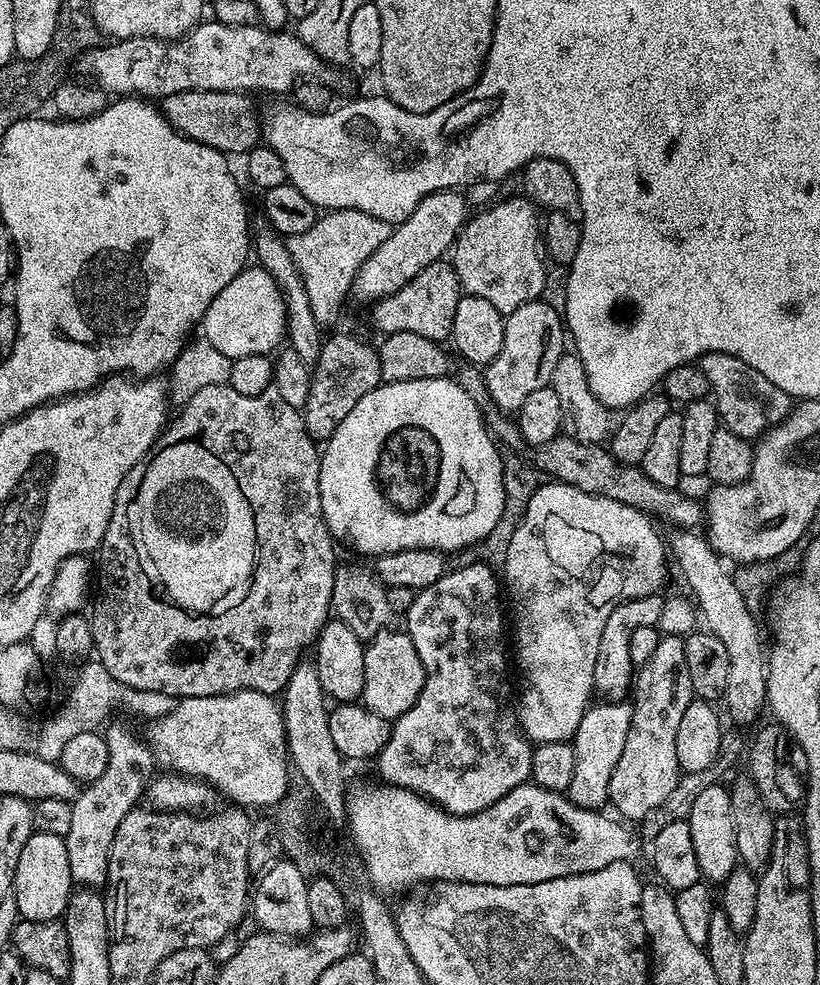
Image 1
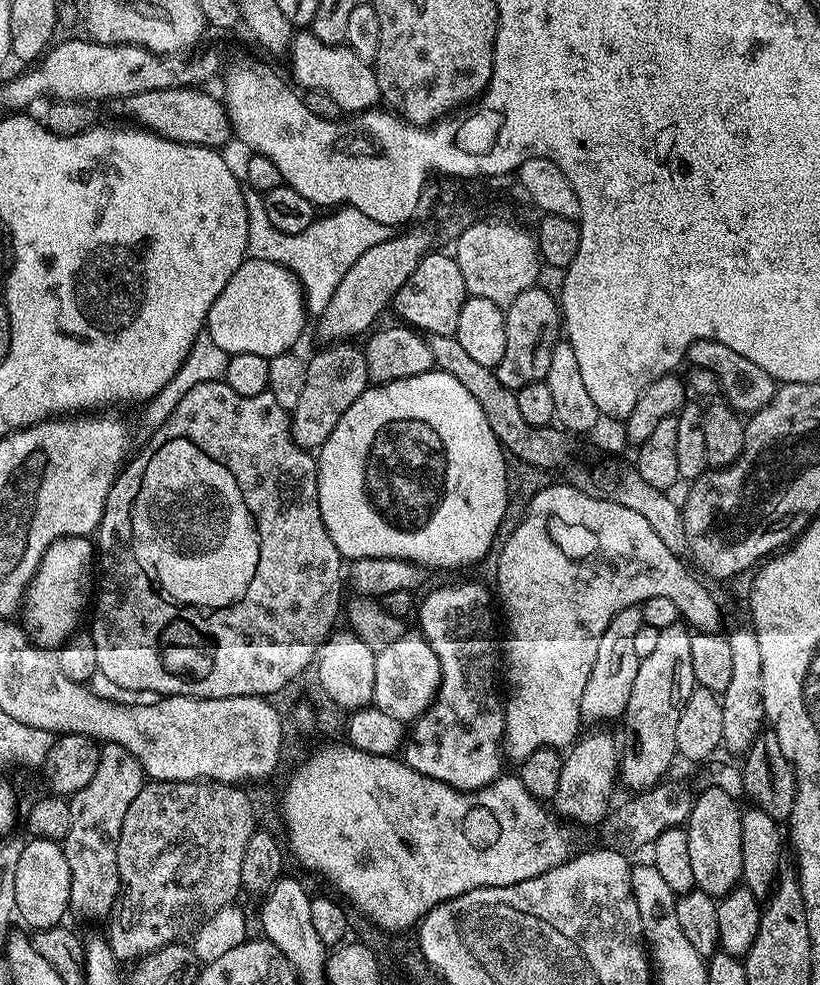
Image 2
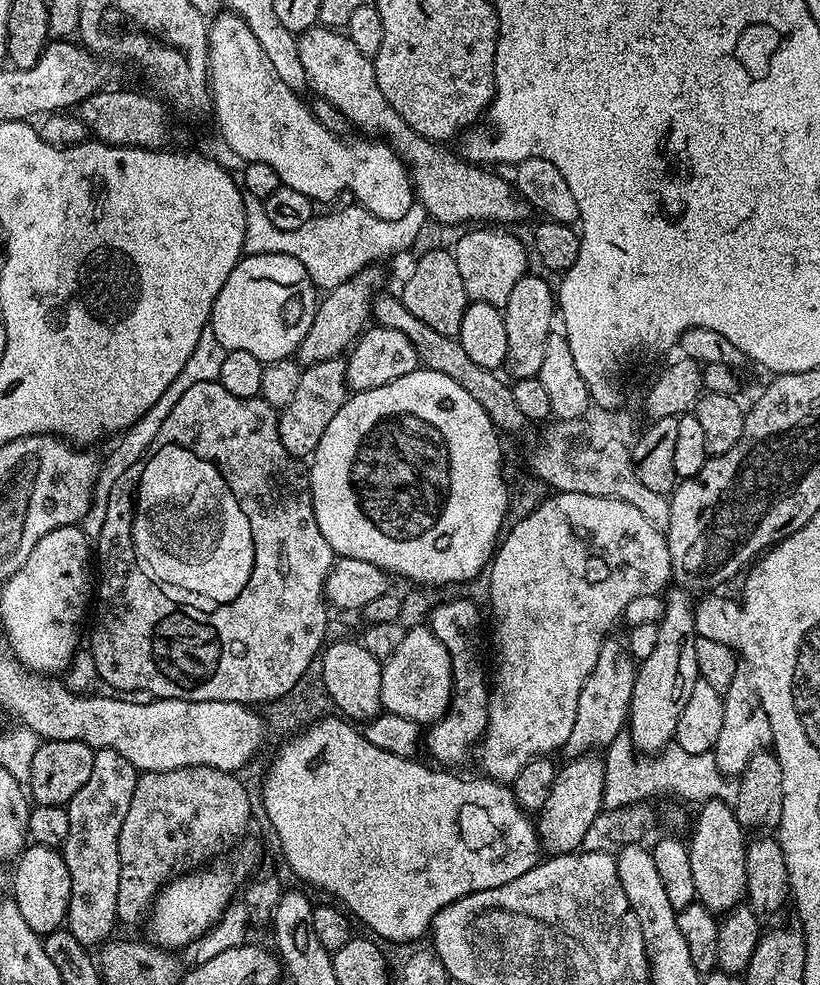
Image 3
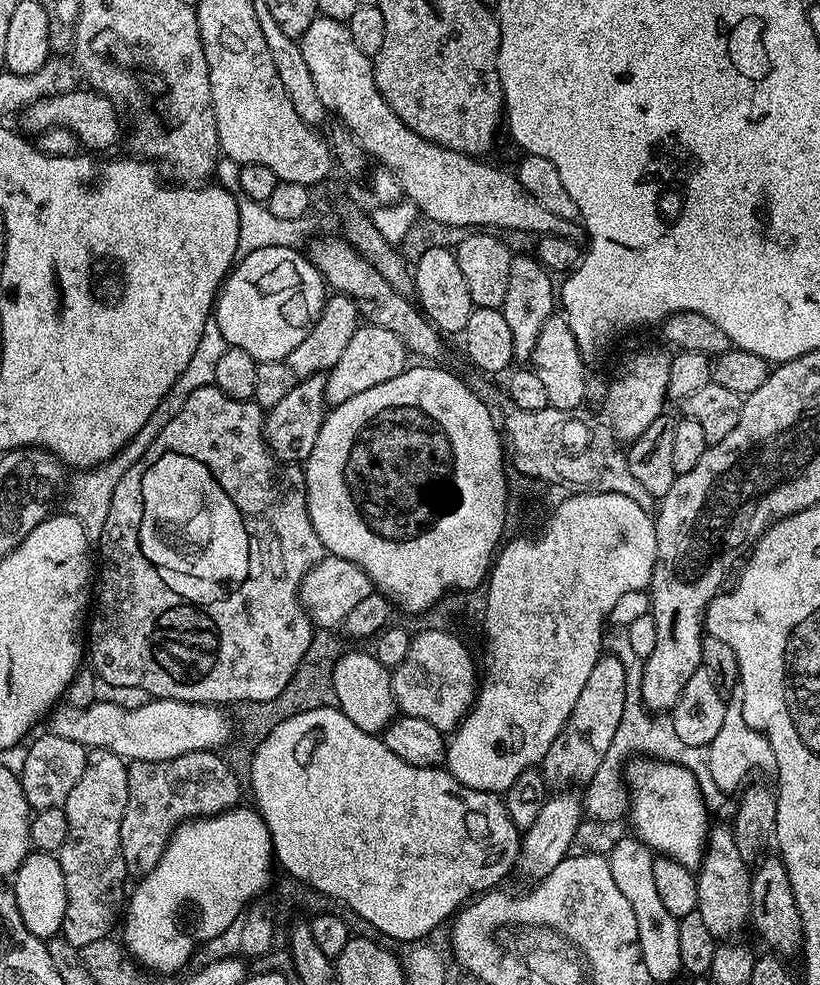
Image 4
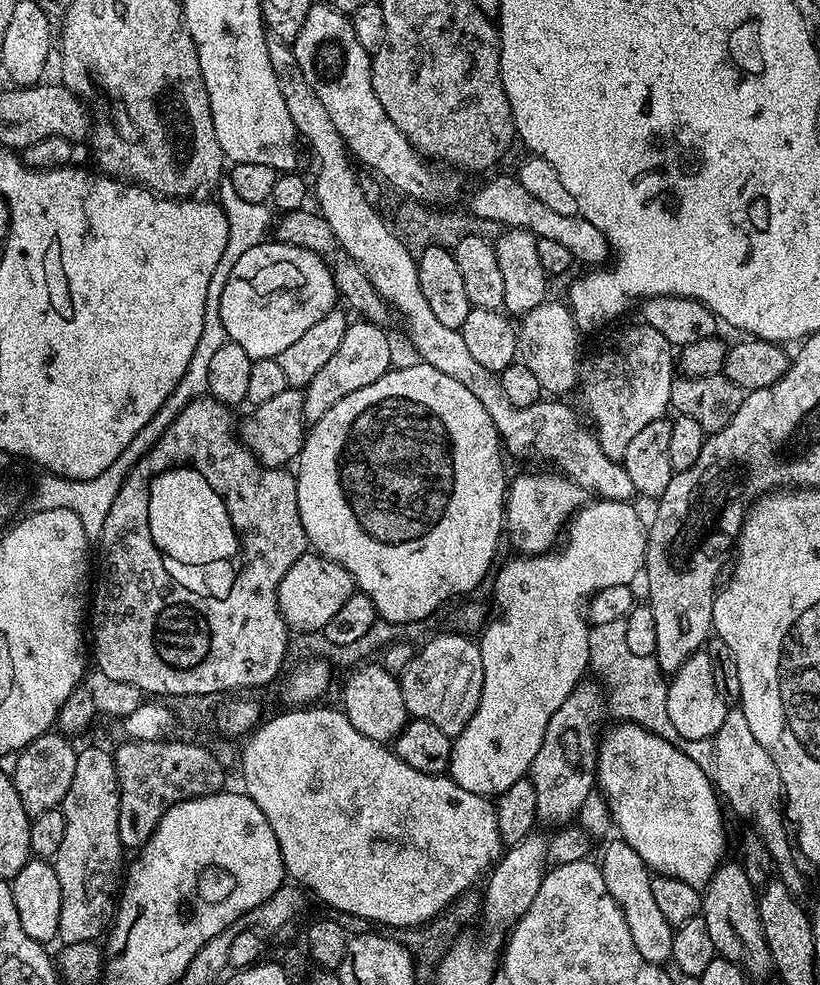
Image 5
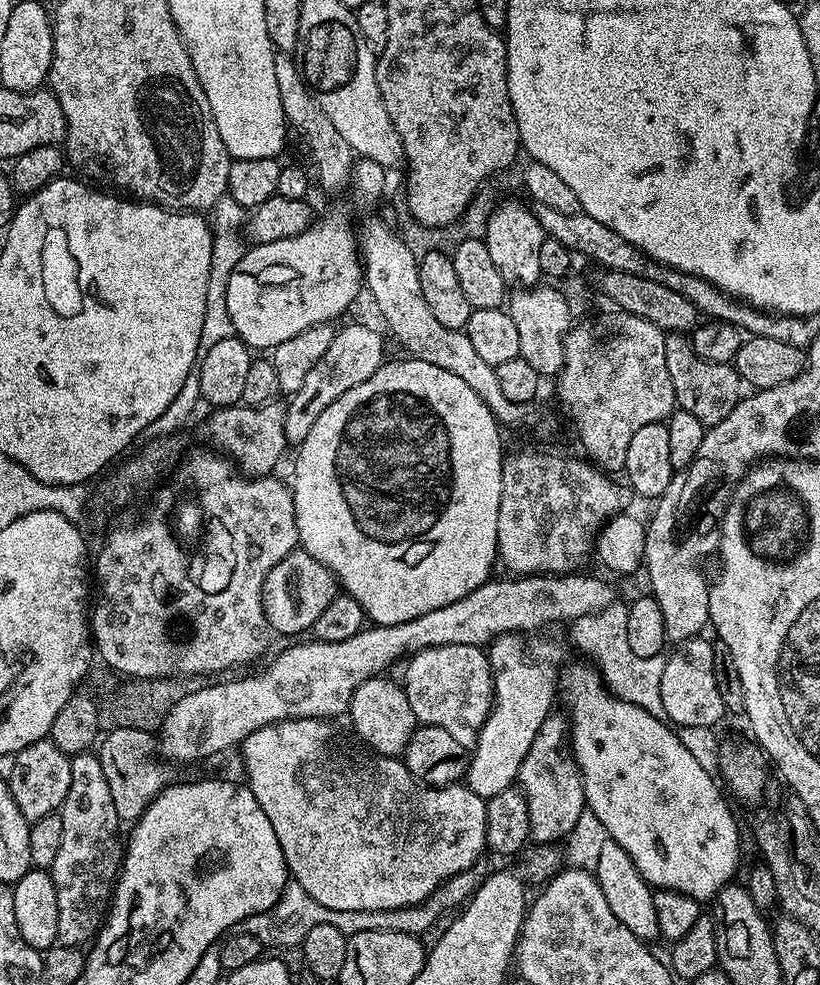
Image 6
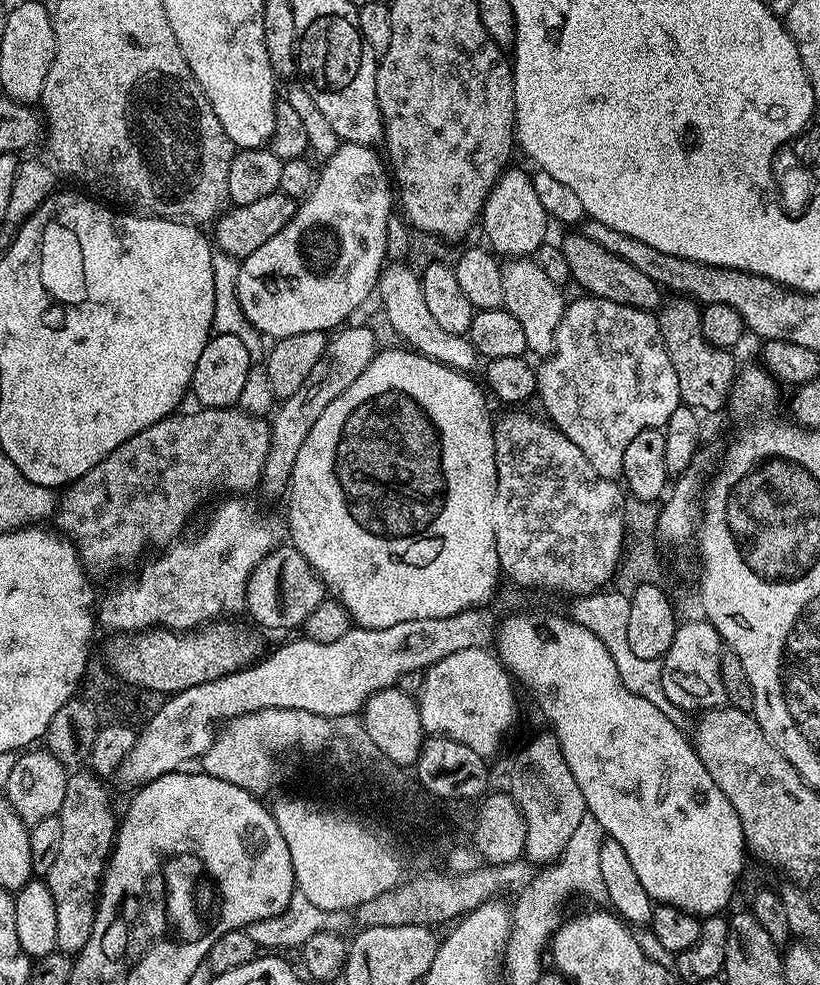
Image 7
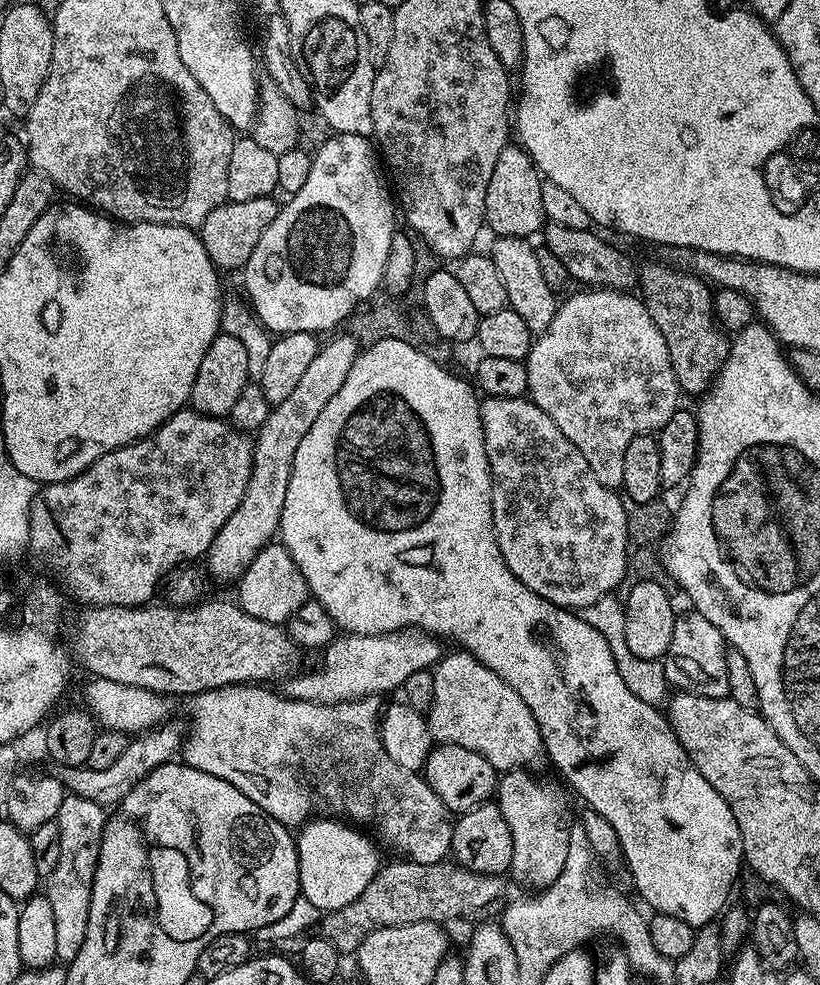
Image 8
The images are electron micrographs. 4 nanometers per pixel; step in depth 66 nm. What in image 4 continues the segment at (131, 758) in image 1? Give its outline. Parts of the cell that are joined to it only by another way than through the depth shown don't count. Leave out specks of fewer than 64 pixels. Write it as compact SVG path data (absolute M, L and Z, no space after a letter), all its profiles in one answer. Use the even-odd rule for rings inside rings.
M105 748L89 751L88 761L82 770L82 778L74 782L74 790L62 806L66 814L68 829L66 842L60 847L58 859L62 866L62 878L66 882L66 918L62 929L62 938L80 949L99 939L113 935L112 927L117 927L122 916L122 905L126 900L124 880L129 879L128 867L122 858L122 814L126 814L128 805L128 764L118 754Z

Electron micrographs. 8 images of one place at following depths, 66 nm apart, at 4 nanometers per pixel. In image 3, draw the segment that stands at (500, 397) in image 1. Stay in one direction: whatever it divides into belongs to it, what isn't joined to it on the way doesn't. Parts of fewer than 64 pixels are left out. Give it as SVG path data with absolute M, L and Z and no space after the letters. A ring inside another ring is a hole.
M525 274L514 286L510 302L503 308L506 322L506 359L503 371L512 375L513 381L531 376L539 377L542 370L542 357L546 354L546 342L553 335L554 324L554 288L540 276Z

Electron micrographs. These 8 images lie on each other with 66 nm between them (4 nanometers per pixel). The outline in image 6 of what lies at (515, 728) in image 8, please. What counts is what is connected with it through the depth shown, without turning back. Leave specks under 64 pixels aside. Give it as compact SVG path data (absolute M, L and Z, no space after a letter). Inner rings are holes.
M438 646L423 648L407 661L408 669L403 682L403 689L408 695L410 710L414 710L414 718L421 725L442 726L462 746L469 750L476 747L476 739L492 709L492 699L496 696L492 681L492 667L484 648L474 646Z

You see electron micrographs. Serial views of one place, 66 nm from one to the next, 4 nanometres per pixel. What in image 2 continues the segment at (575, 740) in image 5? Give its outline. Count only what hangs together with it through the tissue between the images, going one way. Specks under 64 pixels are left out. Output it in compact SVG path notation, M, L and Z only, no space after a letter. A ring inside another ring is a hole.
M639 607L627 608L618 614L606 626L606 634L602 634L602 639L598 641L598 655L594 657L594 670L590 670L590 678L586 678L586 690L582 690L582 706L580 707L581 717L588 720L589 725L596 726L599 720L619 721L626 710L626 702L630 702L630 689L634 687L634 677L638 674L640 659L638 654L634 654L634 634L644 624L644 614Z

